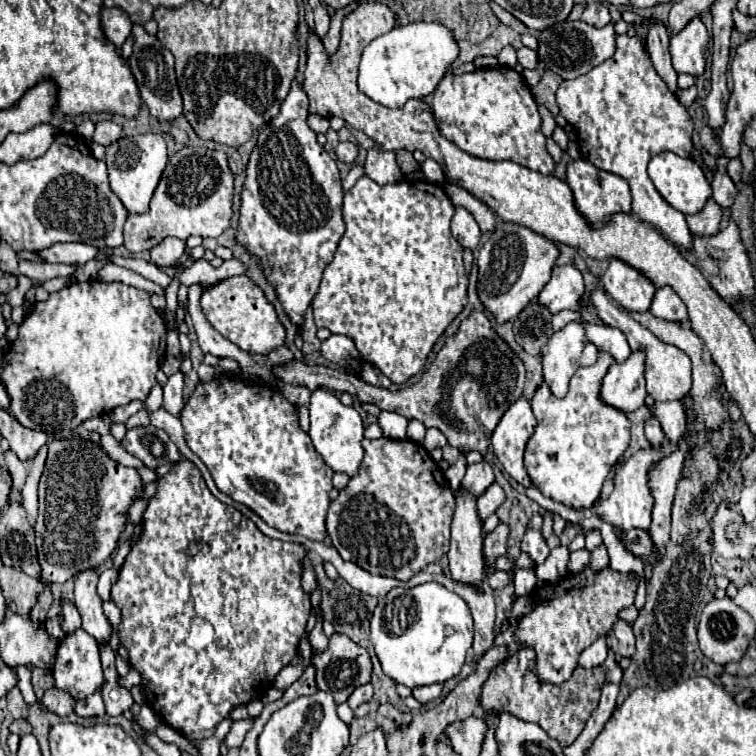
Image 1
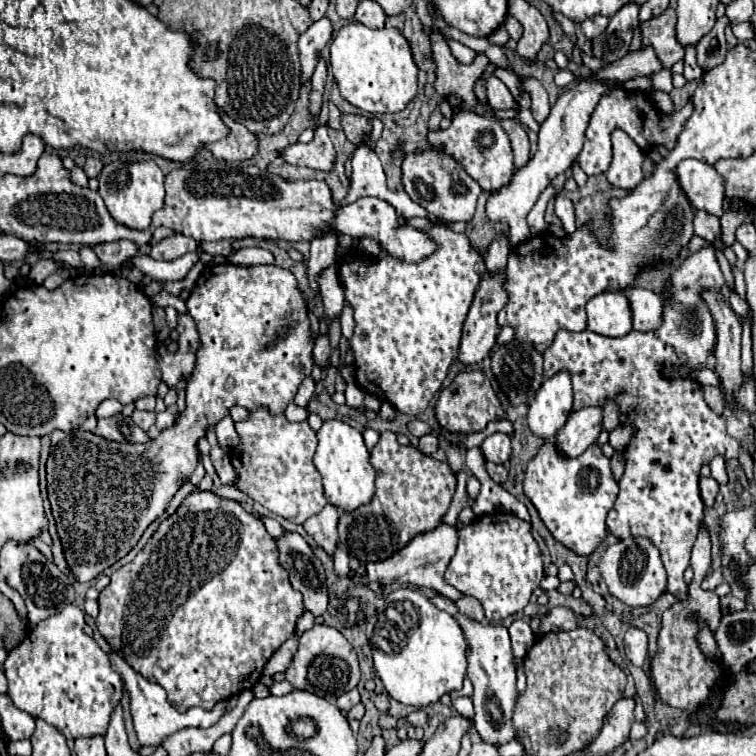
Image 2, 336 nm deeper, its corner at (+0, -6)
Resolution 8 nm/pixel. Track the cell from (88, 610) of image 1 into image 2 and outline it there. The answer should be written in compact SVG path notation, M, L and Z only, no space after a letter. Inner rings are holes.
M111 651L109 653L109 661L111 661L111 667L121 675L121 679L125 683L125 689L129 693L131 717L133 717L133 725L135 725L135 731L137 731L137 737L139 737L139 743L141 745L161 745L161 741L169 733L185 729L186 727L203 727L203 729L207 729L215 725L221 719L221 715L225 713L225 701L217 703L213 711L205 711L201 707L191 707L187 713L179 713L177 709L173 709L167 703L165 689L161 685L157 685L157 683L151 683L143 675L139 675L117 651Z

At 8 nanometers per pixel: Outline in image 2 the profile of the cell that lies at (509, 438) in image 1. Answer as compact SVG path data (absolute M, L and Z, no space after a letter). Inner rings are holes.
M493 433L483 441L483 455L493 463L505 463L511 457L511 439L507 433Z

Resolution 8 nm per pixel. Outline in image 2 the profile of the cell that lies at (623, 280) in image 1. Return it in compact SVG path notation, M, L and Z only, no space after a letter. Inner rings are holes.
M605 291L587 303L587 329L607 337L623 337L631 327L631 305L625 291Z

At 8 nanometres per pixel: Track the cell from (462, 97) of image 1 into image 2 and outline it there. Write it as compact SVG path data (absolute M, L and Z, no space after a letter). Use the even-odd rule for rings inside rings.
M459 111L447 131L429 133L429 143L447 151L457 163L463 163L463 169L479 183L483 191L497 191L507 185L513 175L513 149L507 131L501 127L499 119L477 115L473 111Z

